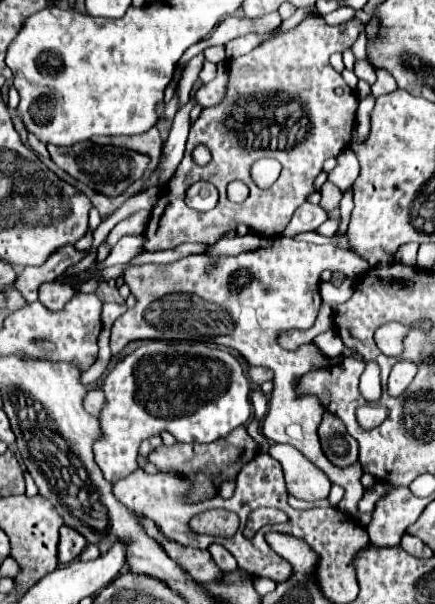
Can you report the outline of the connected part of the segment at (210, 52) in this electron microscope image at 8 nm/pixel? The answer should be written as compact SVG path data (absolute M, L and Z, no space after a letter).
M211 46L204 51L205 59L213 63L221 62L225 59L225 46Z

